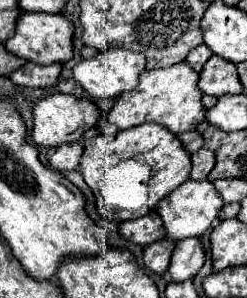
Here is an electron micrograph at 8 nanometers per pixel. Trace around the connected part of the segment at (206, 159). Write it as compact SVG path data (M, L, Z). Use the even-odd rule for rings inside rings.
M202 147L198 153L192 155L192 173L190 173L190 179L206 179L208 173L212 171L216 159L214 159L214 153L206 147Z

